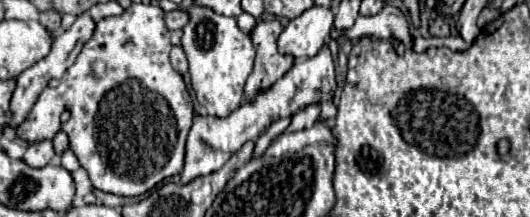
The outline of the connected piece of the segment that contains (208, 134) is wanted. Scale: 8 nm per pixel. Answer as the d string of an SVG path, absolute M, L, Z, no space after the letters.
M324 45L320 49L320 53L314 57L296 59L292 69L280 81L276 81L276 85L272 85L272 89L260 89L260 93L256 93L256 97L252 97L252 101L242 103L228 117L212 117L212 115L200 117L198 115L194 119L194 125L192 125L192 129L188 133L188 141L186 141L186 161L184 161L184 169L180 175L182 183L190 183L192 179L196 179L200 175L218 171L230 159L230 155L236 153L246 141L256 141L270 127L272 119L278 121L284 117L292 117L312 103L320 105L320 103L332 99L334 91L336 91L334 61L332 61L328 47Z

